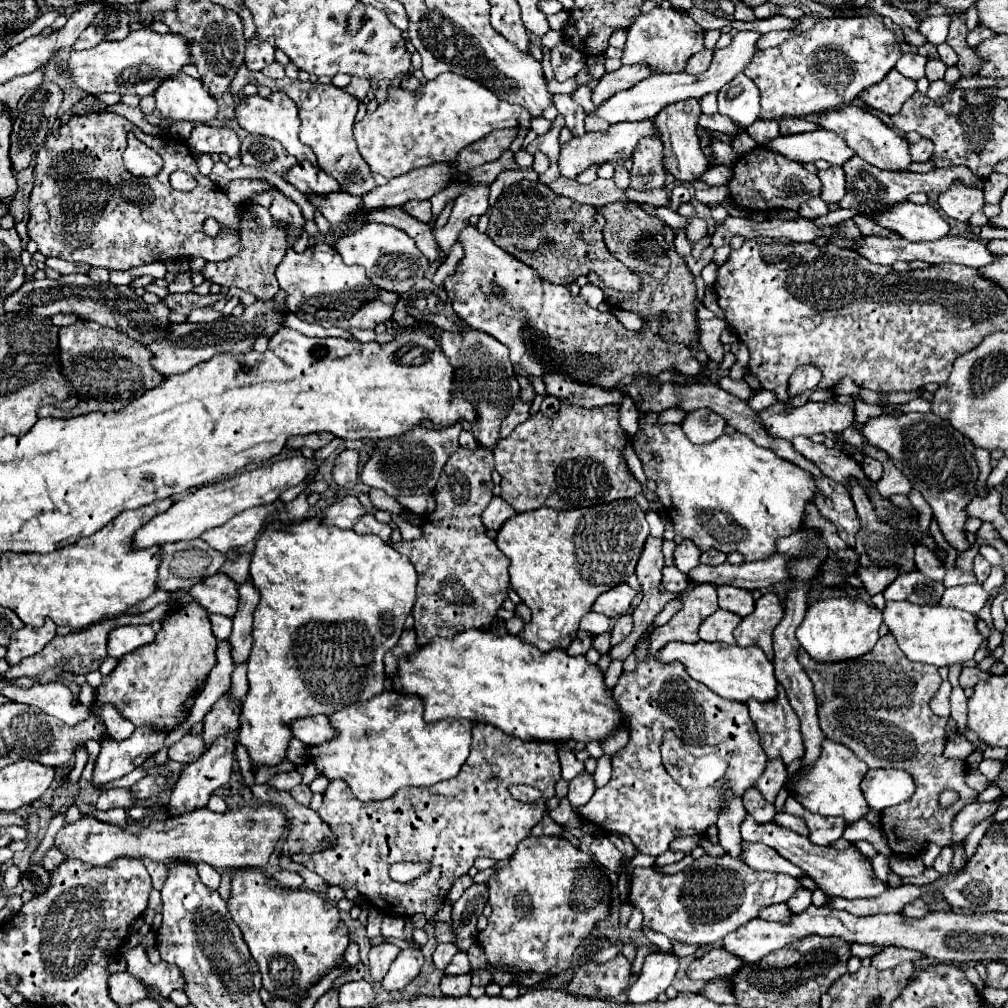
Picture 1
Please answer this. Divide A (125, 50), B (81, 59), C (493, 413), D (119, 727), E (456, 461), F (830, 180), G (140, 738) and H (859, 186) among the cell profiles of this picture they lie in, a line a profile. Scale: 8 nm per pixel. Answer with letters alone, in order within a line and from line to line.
A B
C
D
E
F
G
H

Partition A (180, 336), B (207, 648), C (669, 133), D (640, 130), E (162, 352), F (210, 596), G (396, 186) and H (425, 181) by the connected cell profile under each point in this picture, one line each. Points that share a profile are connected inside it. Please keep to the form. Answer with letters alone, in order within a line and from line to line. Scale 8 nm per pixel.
A E
B
C
D
F
G H

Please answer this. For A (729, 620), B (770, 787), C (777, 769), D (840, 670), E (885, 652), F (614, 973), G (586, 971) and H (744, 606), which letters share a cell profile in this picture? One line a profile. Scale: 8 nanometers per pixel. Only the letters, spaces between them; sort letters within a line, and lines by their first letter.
A
B C
D E
F G
H

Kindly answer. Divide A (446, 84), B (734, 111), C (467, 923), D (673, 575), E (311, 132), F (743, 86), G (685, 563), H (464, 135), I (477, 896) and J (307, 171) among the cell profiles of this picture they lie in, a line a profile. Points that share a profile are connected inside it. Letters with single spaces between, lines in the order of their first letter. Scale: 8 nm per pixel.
A H
B F
C I
D
E
G
J

